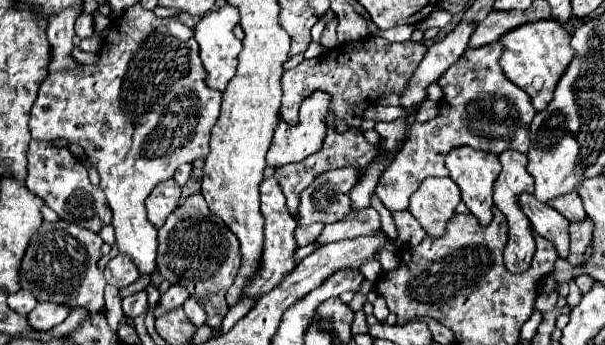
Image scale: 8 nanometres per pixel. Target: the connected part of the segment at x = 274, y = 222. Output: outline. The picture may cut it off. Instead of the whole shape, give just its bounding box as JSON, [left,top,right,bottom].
[242,178,296,300]

